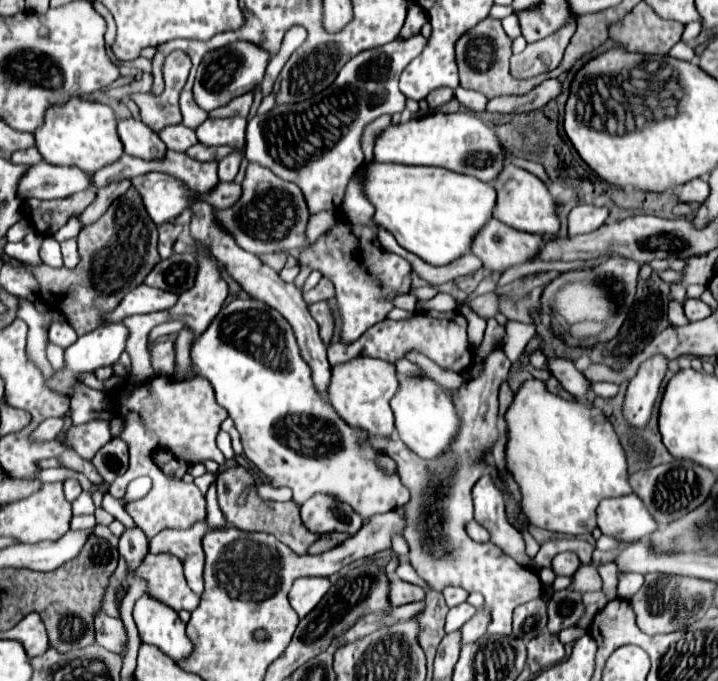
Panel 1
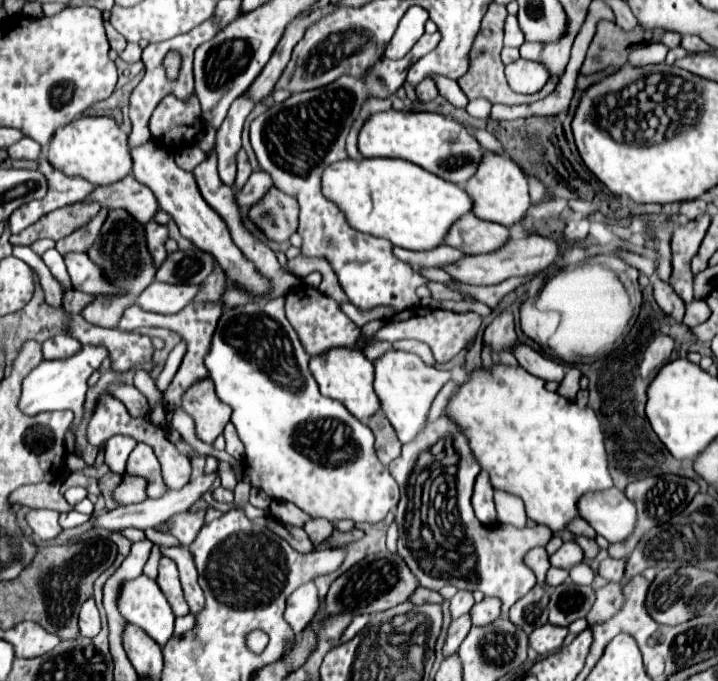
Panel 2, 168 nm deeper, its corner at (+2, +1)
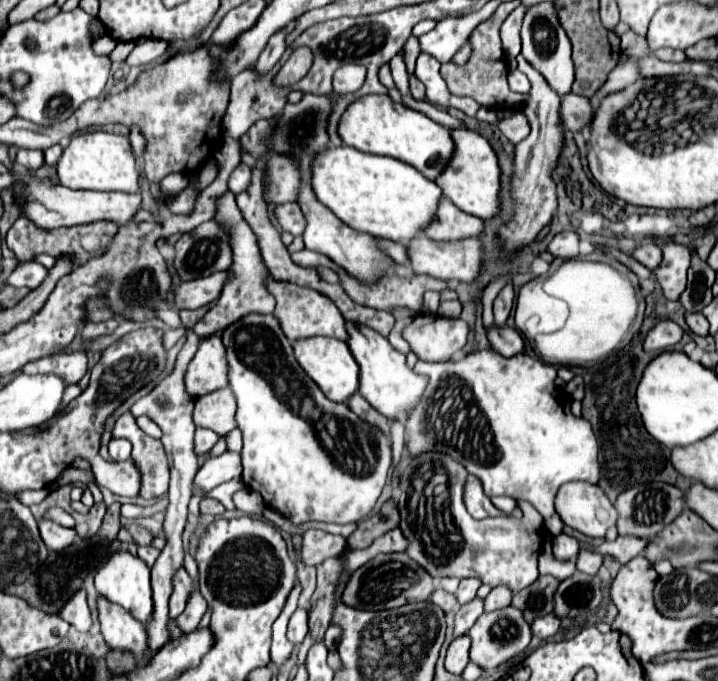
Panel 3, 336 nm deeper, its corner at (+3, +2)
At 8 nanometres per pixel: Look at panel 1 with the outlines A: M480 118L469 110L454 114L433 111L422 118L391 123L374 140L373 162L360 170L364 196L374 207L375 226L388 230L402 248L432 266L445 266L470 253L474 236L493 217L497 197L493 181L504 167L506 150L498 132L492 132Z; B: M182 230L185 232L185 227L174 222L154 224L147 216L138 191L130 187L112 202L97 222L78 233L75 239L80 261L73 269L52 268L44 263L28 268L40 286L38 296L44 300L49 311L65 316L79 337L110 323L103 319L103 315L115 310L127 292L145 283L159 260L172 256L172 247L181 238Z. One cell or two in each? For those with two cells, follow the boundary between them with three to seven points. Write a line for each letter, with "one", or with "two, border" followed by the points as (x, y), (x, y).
A: two, border (373, 161), (434, 165), (458, 173), (472, 175), (482, 181), (492, 183)
B: two, border (157, 225), (158, 238), (156, 248), (161, 258)

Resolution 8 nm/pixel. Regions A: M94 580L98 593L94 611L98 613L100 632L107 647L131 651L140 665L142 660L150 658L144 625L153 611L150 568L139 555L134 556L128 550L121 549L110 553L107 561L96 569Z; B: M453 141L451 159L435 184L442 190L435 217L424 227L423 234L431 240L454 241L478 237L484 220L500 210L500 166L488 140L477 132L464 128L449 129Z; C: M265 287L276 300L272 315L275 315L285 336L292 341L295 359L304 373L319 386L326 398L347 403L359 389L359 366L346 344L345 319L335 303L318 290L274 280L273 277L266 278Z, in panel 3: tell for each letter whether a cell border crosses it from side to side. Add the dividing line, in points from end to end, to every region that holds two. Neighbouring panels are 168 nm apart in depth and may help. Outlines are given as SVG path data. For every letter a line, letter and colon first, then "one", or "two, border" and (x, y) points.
A: two, border (98, 595), (103, 595), (110, 601), (119, 603), (143, 624)
B: two, border (442, 197), (448, 197), (462, 211), (471, 213), (483, 221)
C: two, border (292, 341), (300, 337), (315, 335), (327, 335), (345, 341)

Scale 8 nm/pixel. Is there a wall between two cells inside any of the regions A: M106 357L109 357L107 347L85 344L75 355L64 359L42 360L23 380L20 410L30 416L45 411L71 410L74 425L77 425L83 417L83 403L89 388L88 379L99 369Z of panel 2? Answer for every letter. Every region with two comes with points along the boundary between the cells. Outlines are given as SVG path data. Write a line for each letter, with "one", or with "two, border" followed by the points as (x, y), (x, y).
A: one

